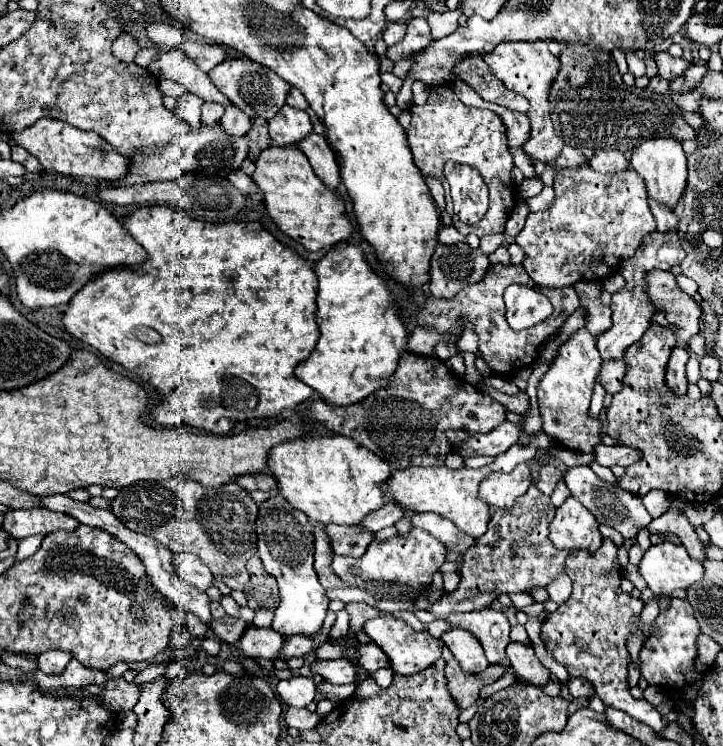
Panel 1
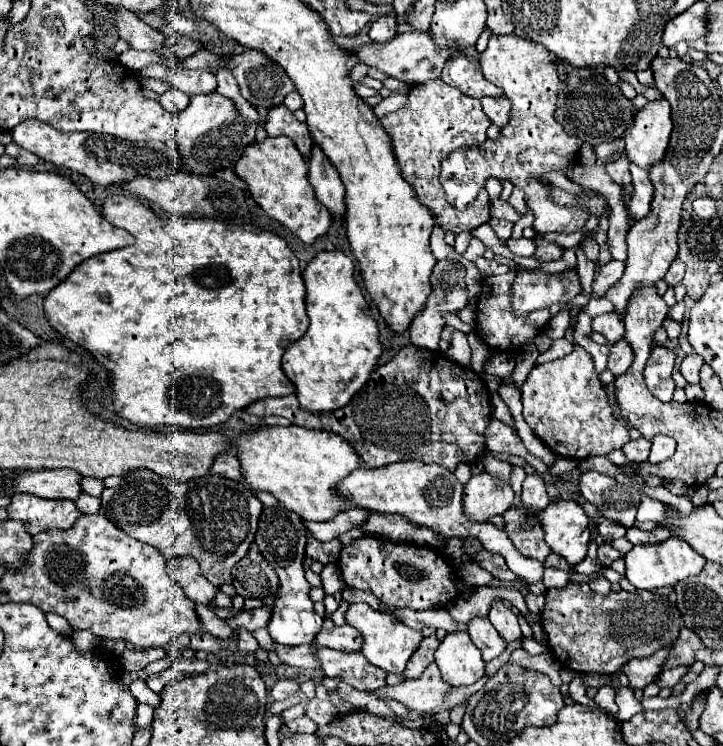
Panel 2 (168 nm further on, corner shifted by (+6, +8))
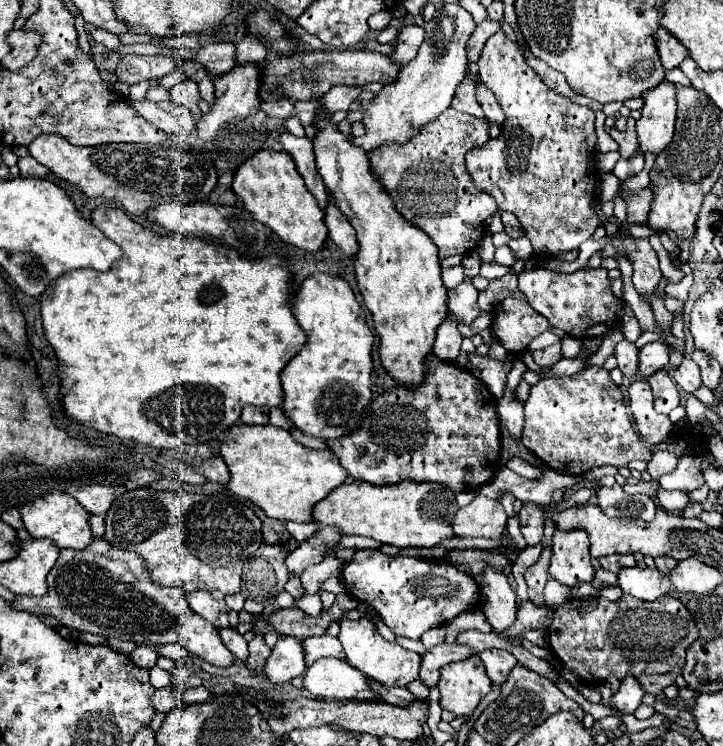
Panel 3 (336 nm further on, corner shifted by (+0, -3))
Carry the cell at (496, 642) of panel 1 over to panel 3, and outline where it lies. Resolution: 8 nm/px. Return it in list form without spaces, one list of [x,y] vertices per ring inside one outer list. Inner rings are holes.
[[[495,648],[481,652],[479,658],[481,658],[481,662],[483,662],[485,670],[487,670],[487,676],[493,682],[493,690],[479,704],[479,710],[485,710],[495,698],[499,698],[501,684],[507,680],[511,668],[517,666],[517,660],[515,660],[515,656],[511,652],[507,652],[507,650],[495,650]]]

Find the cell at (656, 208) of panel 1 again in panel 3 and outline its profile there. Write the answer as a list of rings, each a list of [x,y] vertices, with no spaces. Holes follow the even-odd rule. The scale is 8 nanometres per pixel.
[[[635,154],[635,156],[631,156],[631,158],[621,158],[621,160],[615,164],[613,174],[615,174],[619,180],[627,180],[627,178],[639,174],[639,172],[643,170],[643,166],[645,166],[643,156],[641,156],[641,154]]]

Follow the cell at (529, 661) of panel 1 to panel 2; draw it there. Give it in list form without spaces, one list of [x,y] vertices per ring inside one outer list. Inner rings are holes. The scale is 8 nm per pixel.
[[[495,603],[489,611],[489,621],[493,623],[493,627],[497,629],[497,633],[507,641],[519,641],[523,637],[519,623],[517,623],[517,615],[513,615],[513,611],[509,607],[505,607],[505,603]]]

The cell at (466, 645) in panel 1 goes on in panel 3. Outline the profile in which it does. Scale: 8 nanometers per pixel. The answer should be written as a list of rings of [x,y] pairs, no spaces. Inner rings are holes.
[[[479,656],[445,666],[437,686],[441,690],[441,708],[463,718],[469,718],[483,696],[491,692],[491,680],[485,674]]]

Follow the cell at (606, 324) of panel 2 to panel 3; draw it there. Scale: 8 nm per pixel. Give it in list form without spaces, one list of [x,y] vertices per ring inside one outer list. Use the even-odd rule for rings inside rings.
[[[623,340],[615,346],[615,356],[619,362],[619,370],[623,372],[625,378],[635,378],[639,372],[639,358],[637,358],[637,348],[635,344]]]

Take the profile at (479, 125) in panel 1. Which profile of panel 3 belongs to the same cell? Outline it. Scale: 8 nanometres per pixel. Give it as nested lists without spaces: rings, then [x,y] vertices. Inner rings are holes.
[[[447,108],[435,122],[425,124],[423,130],[407,144],[403,144],[399,148],[395,148],[395,146],[379,148],[379,150],[371,152],[371,156],[369,156],[373,176],[379,180],[383,190],[389,192],[389,196],[393,198],[395,210],[399,210],[407,222],[421,228],[435,242],[435,246],[439,248],[439,260],[443,260],[447,256],[455,256],[455,254],[463,256],[469,250],[475,250],[479,240],[485,234],[485,220],[497,212],[495,200],[491,196],[479,192],[479,188],[475,188],[471,184],[467,170],[463,170],[463,156],[469,150],[485,144],[489,138],[491,136],[489,136],[487,120],[479,120],[479,118],[467,116],[463,112],[455,112],[453,108]]]

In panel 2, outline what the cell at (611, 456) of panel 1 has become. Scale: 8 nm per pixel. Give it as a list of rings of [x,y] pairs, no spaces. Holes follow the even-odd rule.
[[[637,439],[637,441],[629,441],[627,445],[623,445],[621,447],[621,451],[623,451],[623,455],[627,457],[627,461],[631,461],[631,463],[641,463],[641,461],[645,461],[647,457],[649,457],[649,449],[651,449],[651,441],[647,441],[647,439]]]

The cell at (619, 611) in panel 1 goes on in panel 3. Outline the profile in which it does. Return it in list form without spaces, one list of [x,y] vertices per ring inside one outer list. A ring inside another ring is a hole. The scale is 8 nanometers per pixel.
[[[621,596],[617,602],[609,602],[607,598],[571,598],[561,608],[555,610],[553,622],[547,630],[551,652],[559,656],[559,660],[575,672],[583,682],[597,684],[607,676],[617,676],[623,680],[625,676],[635,674],[635,668],[647,668],[647,674],[667,674],[675,668],[683,668],[685,650],[699,638],[699,630],[695,628],[695,620],[691,620],[691,612],[687,606],[673,596],[661,596],[653,602],[641,602],[633,596]]]

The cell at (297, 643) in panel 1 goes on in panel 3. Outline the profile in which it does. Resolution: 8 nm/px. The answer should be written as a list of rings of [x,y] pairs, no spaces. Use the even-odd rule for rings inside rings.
[[[369,680],[371,688],[375,692],[379,692],[379,696],[387,702],[387,704],[395,704],[395,706],[407,706],[407,704],[413,704],[413,702],[427,702],[423,698],[417,698],[413,696],[407,688],[387,688],[375,680]]]

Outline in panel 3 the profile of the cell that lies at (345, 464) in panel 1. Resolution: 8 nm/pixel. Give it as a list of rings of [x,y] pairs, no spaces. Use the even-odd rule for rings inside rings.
[[[233,424],[219,446],[219,454],[231,474],[229,490],[239,498],[251,500],[269,518],[283,522],[313,522],[311,508],[349,476],[331,450],[307,448],[277,426]]]

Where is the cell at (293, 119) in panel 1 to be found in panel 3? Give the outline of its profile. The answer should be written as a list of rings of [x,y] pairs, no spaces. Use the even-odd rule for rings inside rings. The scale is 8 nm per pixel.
[[[285,132],[285,134],[281,134],[281,146],[295,160],[297,170],[301,172],[307,190],[311,190],[311,194],[315,196],[319,208],[325,210],[329,204],[329,192],[327,192],[327,188],[315,168],[313,142],[309,138],[297,138],[297,136]]]

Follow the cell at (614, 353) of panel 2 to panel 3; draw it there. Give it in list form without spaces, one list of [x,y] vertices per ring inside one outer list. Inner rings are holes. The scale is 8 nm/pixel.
[[[651,342],[639,350],[639,374],[649,378],[657,370],[663,370],[669,362],[669,350],[665,342]]]

